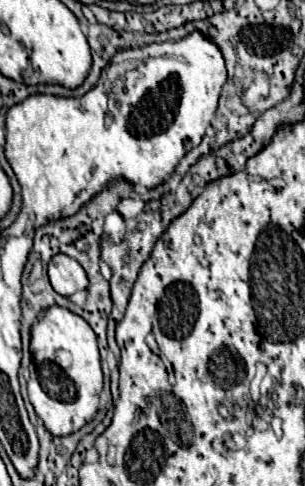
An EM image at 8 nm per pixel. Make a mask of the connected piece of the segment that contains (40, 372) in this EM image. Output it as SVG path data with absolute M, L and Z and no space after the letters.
M53 304L45 308L41 320L31 326L31 356L33 356L33 370L31 370L31 378L27 384L29 400L37 416L43 420L45 428L55 436L67 436L71 432L77 432L89 420L93 420L99 408L103 372L101 372L101 362L99 362L97 338L91 326L81 316L73 314L71 310Z

